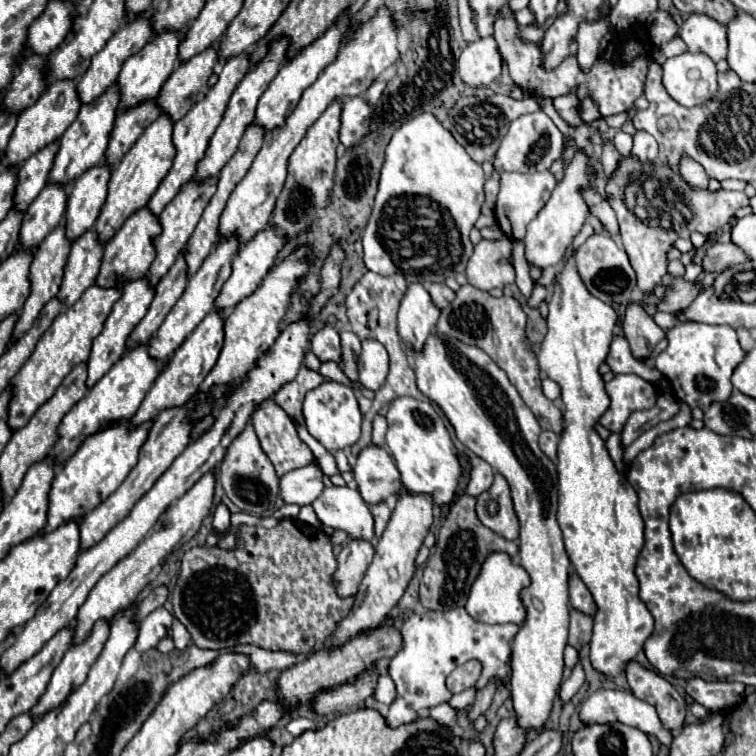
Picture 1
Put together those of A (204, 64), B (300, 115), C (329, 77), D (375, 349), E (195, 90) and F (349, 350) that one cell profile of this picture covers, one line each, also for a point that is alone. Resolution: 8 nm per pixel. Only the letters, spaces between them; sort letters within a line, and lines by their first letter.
A E
B C
D
F

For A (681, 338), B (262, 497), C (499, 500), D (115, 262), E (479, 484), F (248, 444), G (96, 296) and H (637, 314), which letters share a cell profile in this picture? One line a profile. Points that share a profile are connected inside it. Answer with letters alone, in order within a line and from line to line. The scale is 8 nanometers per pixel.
A
B F
C
D
E
G
H

